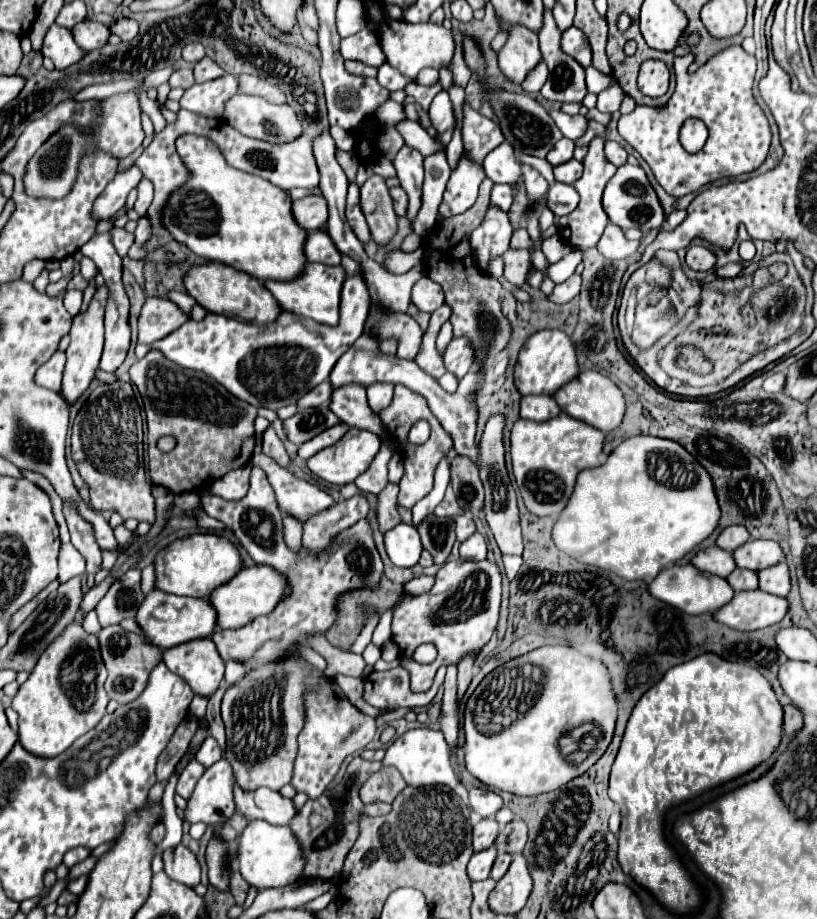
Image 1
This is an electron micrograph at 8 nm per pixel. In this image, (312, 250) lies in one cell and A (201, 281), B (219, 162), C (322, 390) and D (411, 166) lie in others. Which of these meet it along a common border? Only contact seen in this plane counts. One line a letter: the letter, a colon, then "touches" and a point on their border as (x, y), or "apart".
A: apart
B: touches (303, 247)
C: apart
D: apart

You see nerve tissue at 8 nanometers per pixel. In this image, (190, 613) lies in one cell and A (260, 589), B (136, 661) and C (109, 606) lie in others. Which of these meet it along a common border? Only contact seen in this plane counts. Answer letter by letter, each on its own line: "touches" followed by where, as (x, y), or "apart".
A: touches (214, 611)
B: touches (150, 644)
C: touches (138, 607)

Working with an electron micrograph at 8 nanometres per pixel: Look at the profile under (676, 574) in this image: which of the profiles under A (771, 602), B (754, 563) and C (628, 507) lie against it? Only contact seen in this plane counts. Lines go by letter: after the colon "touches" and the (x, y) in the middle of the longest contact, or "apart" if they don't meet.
A: touches (724, 604)
B: apart
C: touches (662, 569)

